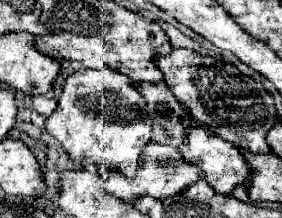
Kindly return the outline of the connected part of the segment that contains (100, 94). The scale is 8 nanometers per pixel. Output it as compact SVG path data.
M100 68L100 70L78 70L64 80L58 106L52 112L52 116L46 118L46 130L62 144L62 148L68 152L72 160L84 166L102 164L110 168L120 168L124 176L132 178L138 168L140 152L150 142L152 122L148 120L148 114L144 110L144 100L140 92L130 84L130 78L116 70Z

